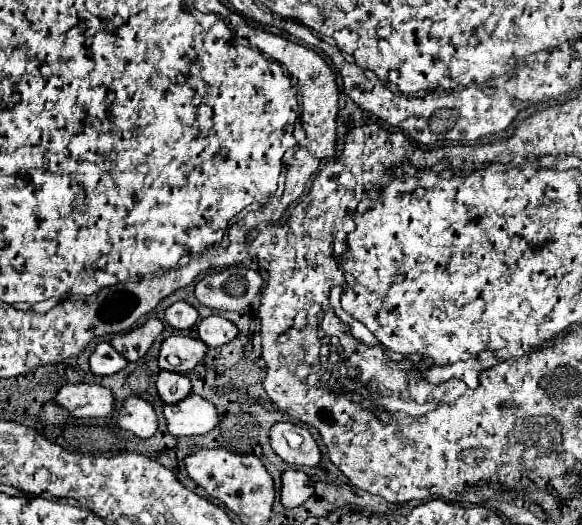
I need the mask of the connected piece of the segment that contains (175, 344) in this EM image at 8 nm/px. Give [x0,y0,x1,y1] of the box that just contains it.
[158,335,208,375]

